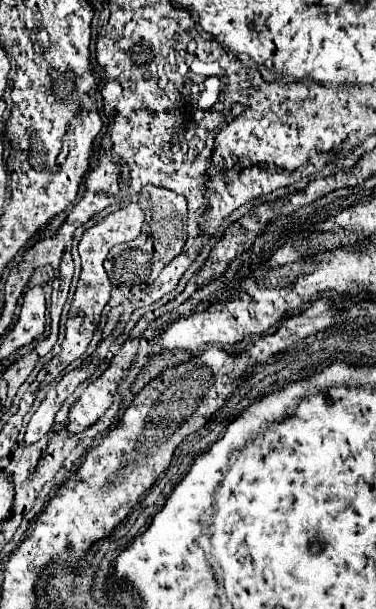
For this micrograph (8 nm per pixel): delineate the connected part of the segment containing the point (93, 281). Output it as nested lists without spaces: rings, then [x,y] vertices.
[[[129,203],[127,207],[107,215],[101,223],[89,227],[79,243],[79,255],[81,255],[81,277],[77,281],[77,291],[73,295],[73,303],[69,309],[69,319],[65,323],[65,339],[61,345],[61,353],[55,357],[63,367],[67,367],[71,361],[75,361],[77,357],[81,357],[87,351],[87,345],[99,325],[101,319],[101,311],[107,305],[107,301],[111,299],[111,281],[103,269],[103,261],[107,257],[107,253],[111,251],[111,247],[115,247],[117,243],[127,243],[133,241],[139,233],[141,233],[141,225],[145,221],[145,213],[141,211],[141,207],[137,203]]]

